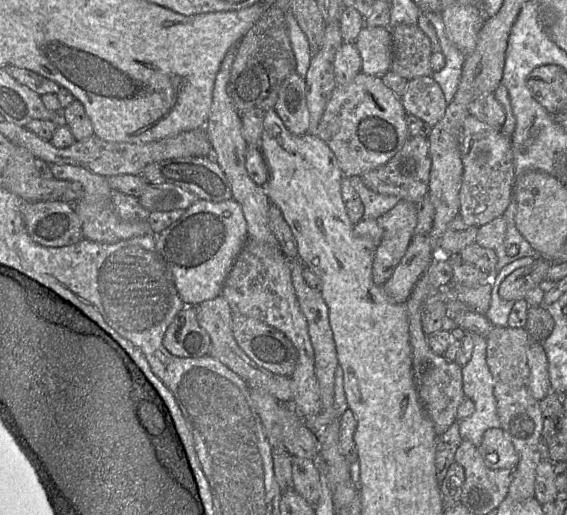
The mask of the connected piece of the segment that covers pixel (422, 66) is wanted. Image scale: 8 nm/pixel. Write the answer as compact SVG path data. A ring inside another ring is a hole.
M399 24L390 30L391 33L391 67L395 74L410 81L418 77L431 77L434 71L430 64L433 54L430 39L417 24Z

